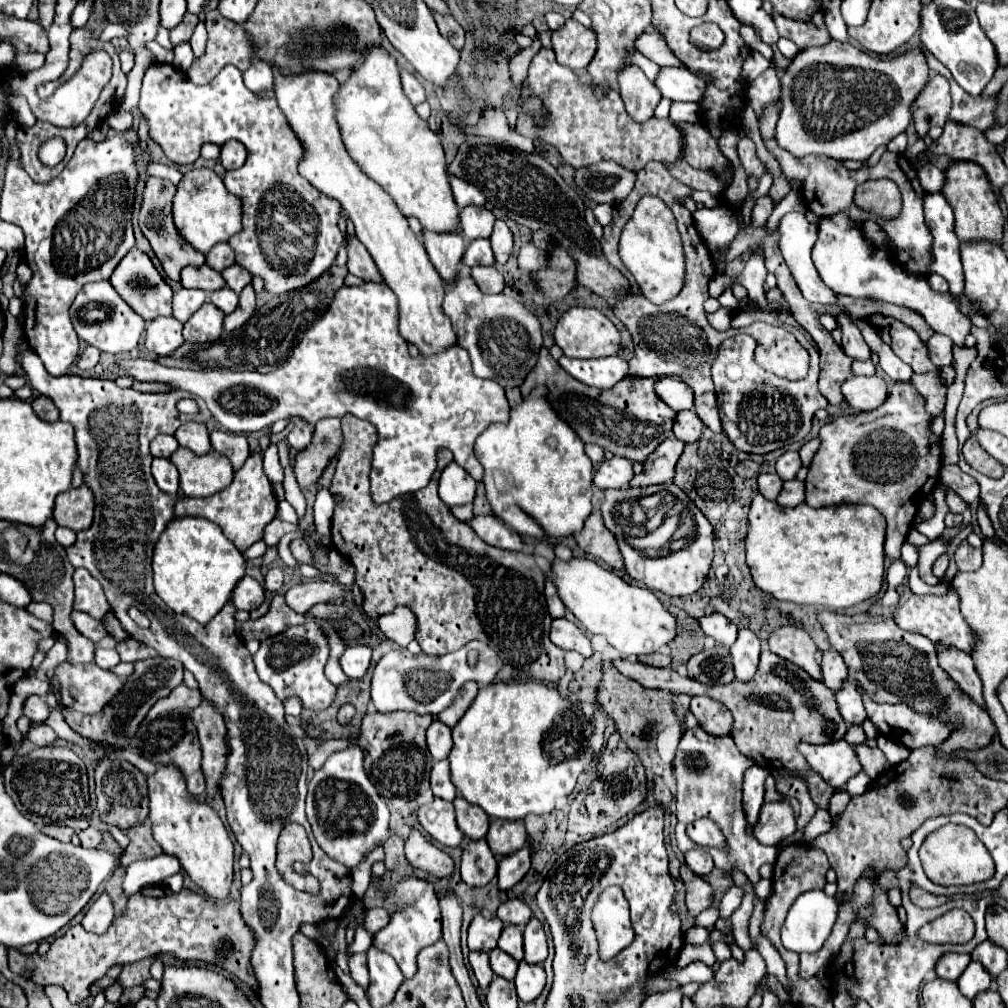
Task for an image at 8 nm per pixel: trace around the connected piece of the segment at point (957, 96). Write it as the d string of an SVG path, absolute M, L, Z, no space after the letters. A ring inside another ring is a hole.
M926 50L928 54L928 66L934 72L942 72L950 86L952 86L952 112L950 112L950 120L958 122L958 124L966 124L978 130L988 130L990 126L994 126L994 106L996 106L996 96L990 98L974 98L970 94L966 94L950 76L948 70L944 70L944 66Z

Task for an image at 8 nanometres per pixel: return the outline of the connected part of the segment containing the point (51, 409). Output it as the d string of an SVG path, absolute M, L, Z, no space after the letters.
M46 396L34 398L32 408L34 408L34 412L36 412L42 420L46 420L46 422L56 422L58 416L60 416L60 414L58 414L58 408L54 406L54 402L52 402L50 398L46 398Z

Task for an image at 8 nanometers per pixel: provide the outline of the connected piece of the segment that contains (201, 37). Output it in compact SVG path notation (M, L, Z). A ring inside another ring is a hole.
M198 22L196 30L192 34L190 46L192 46L196 58L200 58L200 54L204 54L204 46L206 46L206 28L204 28L204 22Z

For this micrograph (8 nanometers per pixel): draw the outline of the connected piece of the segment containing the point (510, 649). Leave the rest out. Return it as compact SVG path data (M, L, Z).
M344 416L342 418L342 428L344 428L344 446L342 446L342 452L338 456L338 462L336 462L336 474L332 478L332 484L330 484L330 494L332 496L338 496L342 498L340 504L334 506L334 516L332 516L332 544L336 544L336 548L348 556L348 560L356 566L356 584L360 586L362 594L364 594L364 602L362 602L362 608L366 612L366 616L370 618L370 622L376 622L380 616L384 614L390 614L396 606L408 606L414 610L418 622L420 622L420 630L418 630L418 642L422 646L422 652L426 654L432 654L432 656L442 656L442 654L448 654L448 652L454 652L454 650L460 650L464 644L468 644L470 640L486 640L486 644L490 644L490 648L498 654L498 658L504 662L498 678L500 680L542 680L542 682L556 682L560 676L564 676L564 650L560 650L558 646L554 646L550 642L550 622L552 622L552 616L548 614L548 608L546 608L546 600L544 600L544 572L538 568L536 560L532 554L526 554L526 552L508 552L508 550L500 550L500 548L494 548L490 544L486 544L484 540L480 540L472 528L466 524L466 522L458 522L452 514L450 514L450 508L446 504L442 504L442 500L438 498L438 480L440 480L440 474L442 474L442 468L448 466L452 462L452 454L448 450L438 450L438 470L434 472L430 484L424 488L424 490L418 490L414 494L406 494L406 496L400 496L398 500L392 500L390 504L374 504L372 498L370 498L370 462L372 462L372 448L376 444L376 428L366 422L366 420L358 420L354 416Z

